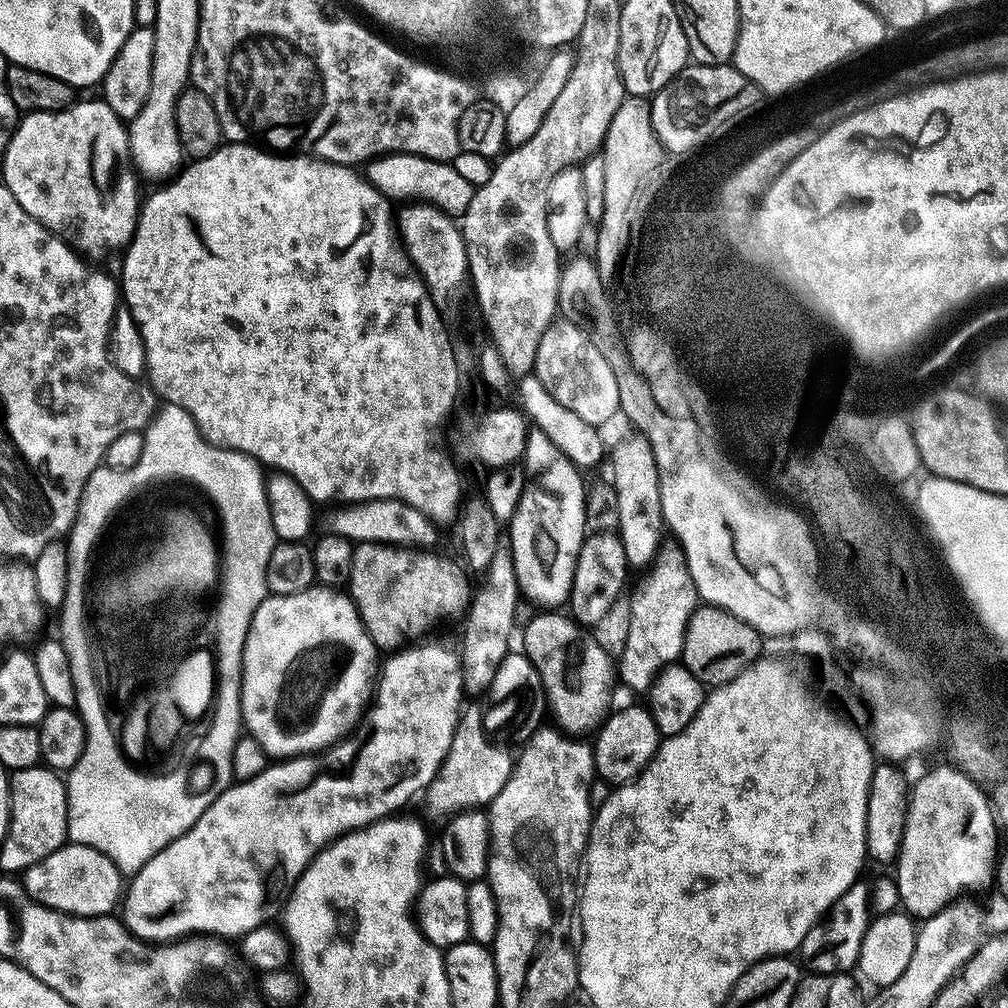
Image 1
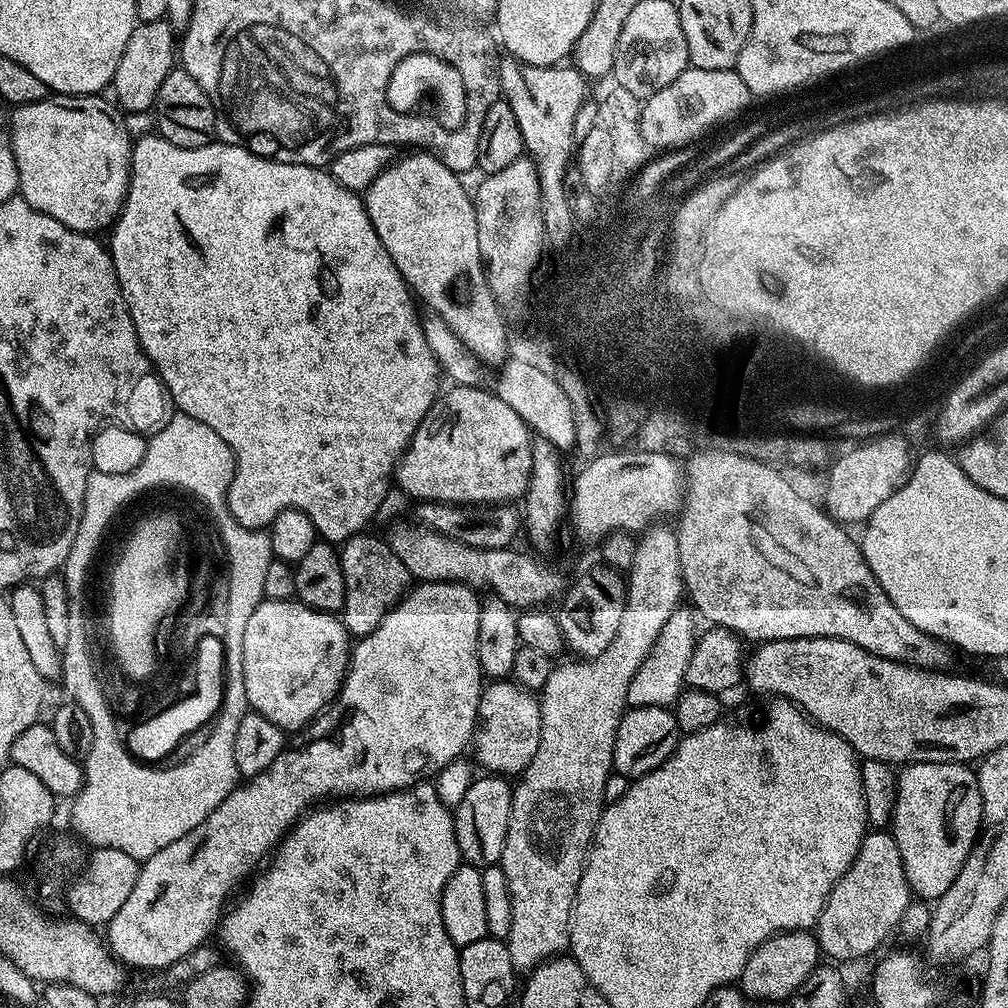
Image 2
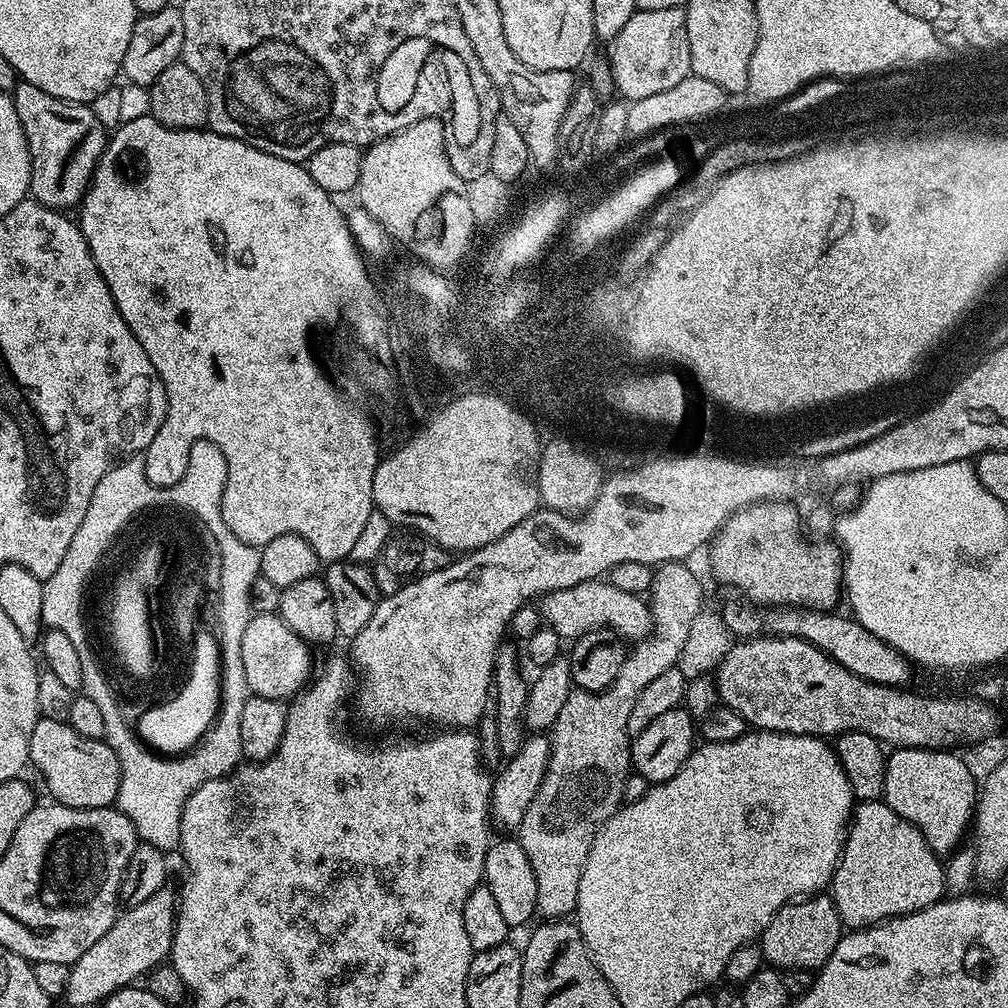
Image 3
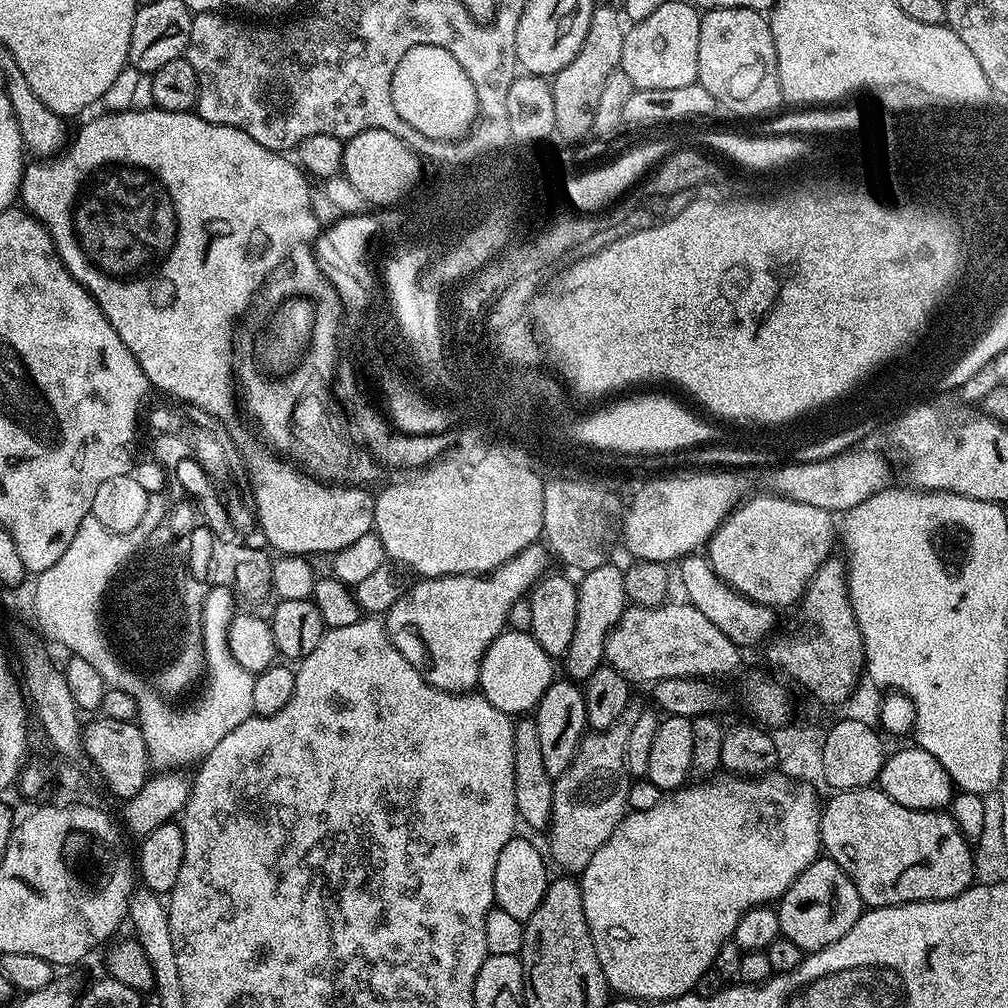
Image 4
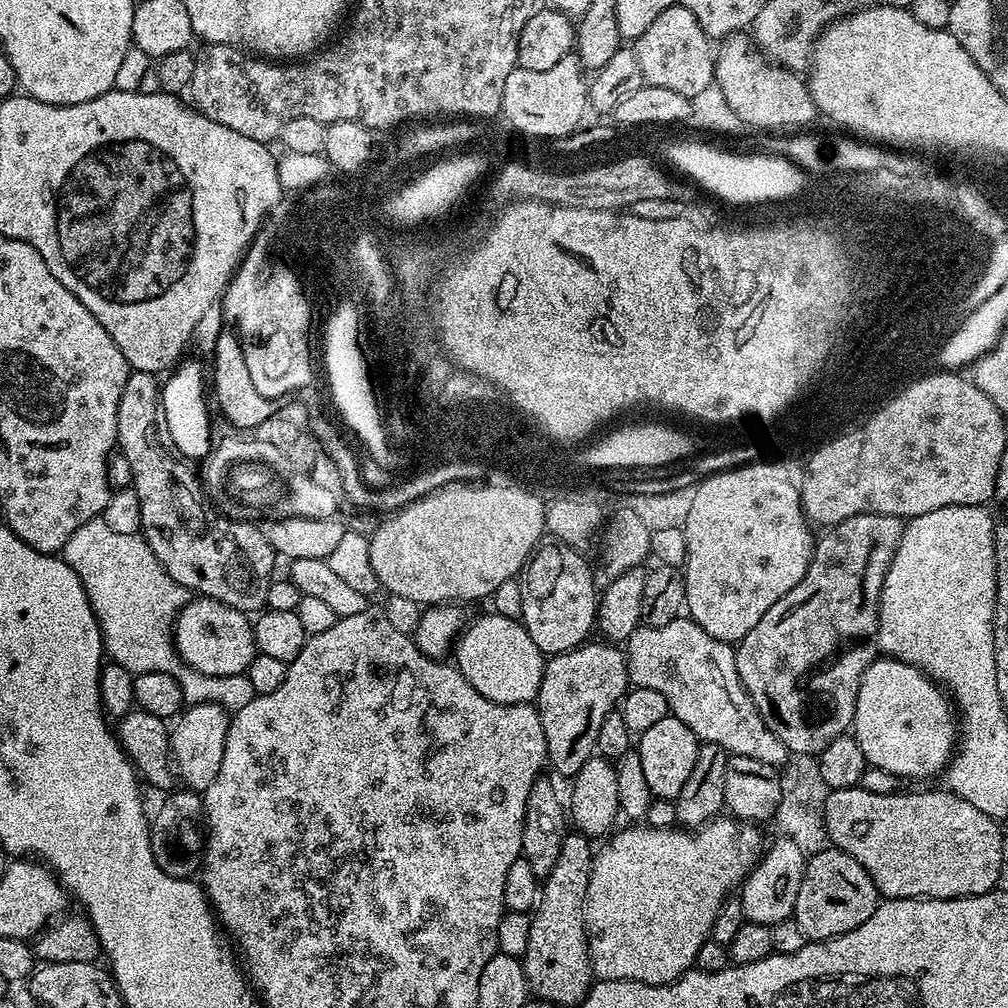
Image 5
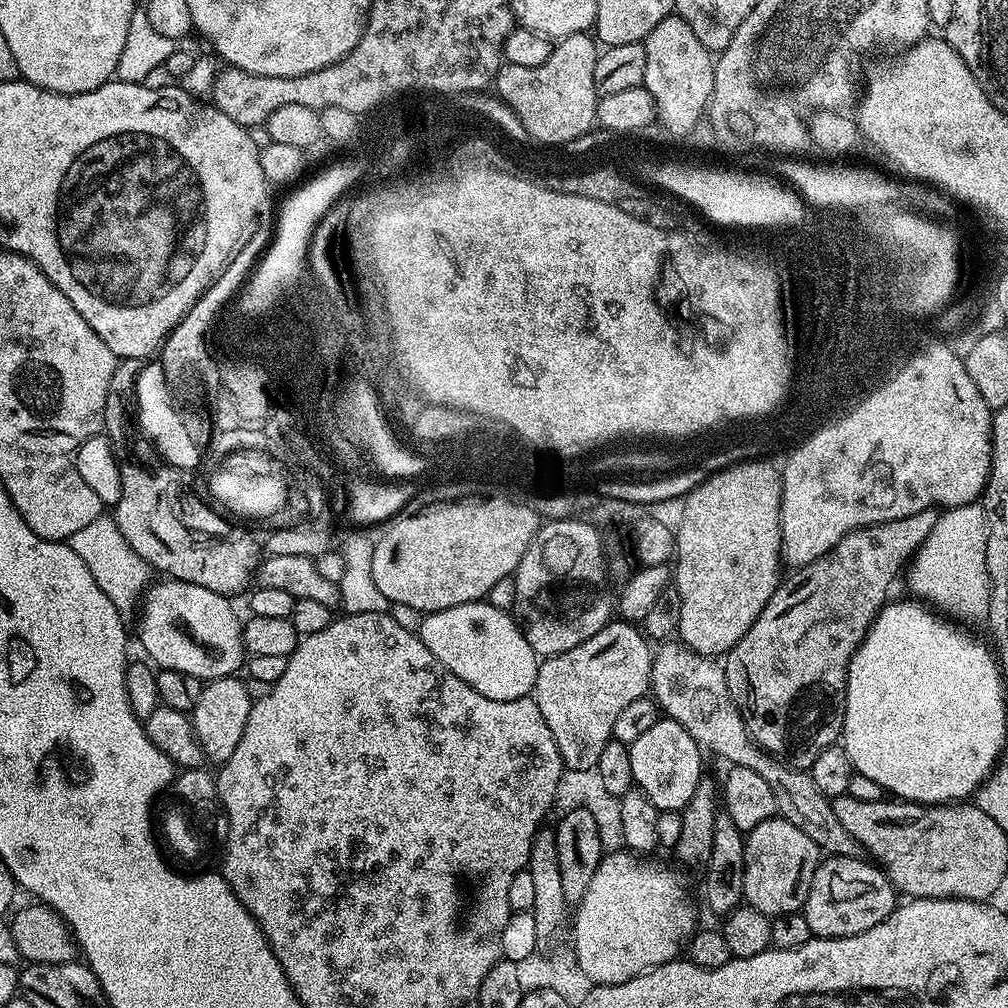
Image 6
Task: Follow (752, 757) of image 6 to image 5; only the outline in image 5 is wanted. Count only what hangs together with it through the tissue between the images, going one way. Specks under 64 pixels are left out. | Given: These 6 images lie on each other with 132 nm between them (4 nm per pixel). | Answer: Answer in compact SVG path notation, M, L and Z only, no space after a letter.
M677 618L666 626L636 628L626 641L626 659L629 681L637 688L658 690L666 698L669 713L686 722L697 741L722 746L733 756L758 756L776 766L789 759L788 748L764 725L738 678L735 647L710 638L691 618Z

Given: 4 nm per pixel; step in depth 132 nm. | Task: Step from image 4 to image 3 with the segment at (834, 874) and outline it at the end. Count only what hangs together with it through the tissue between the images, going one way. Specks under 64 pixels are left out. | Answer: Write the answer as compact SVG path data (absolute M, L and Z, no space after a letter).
M812 894L783 904L760 933L758 943L765 961L777 970L818 970L834 954L841 935L840 915L831 895Z

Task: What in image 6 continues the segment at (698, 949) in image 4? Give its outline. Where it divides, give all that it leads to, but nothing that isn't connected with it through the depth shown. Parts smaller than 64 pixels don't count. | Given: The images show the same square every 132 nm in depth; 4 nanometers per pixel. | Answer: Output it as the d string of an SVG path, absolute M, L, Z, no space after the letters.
M628 850L605 855L586 894L575 905L573 946L578 966L593 985L626 982L677 959L682 942L697 931L696 912L675 878L644 860Z

